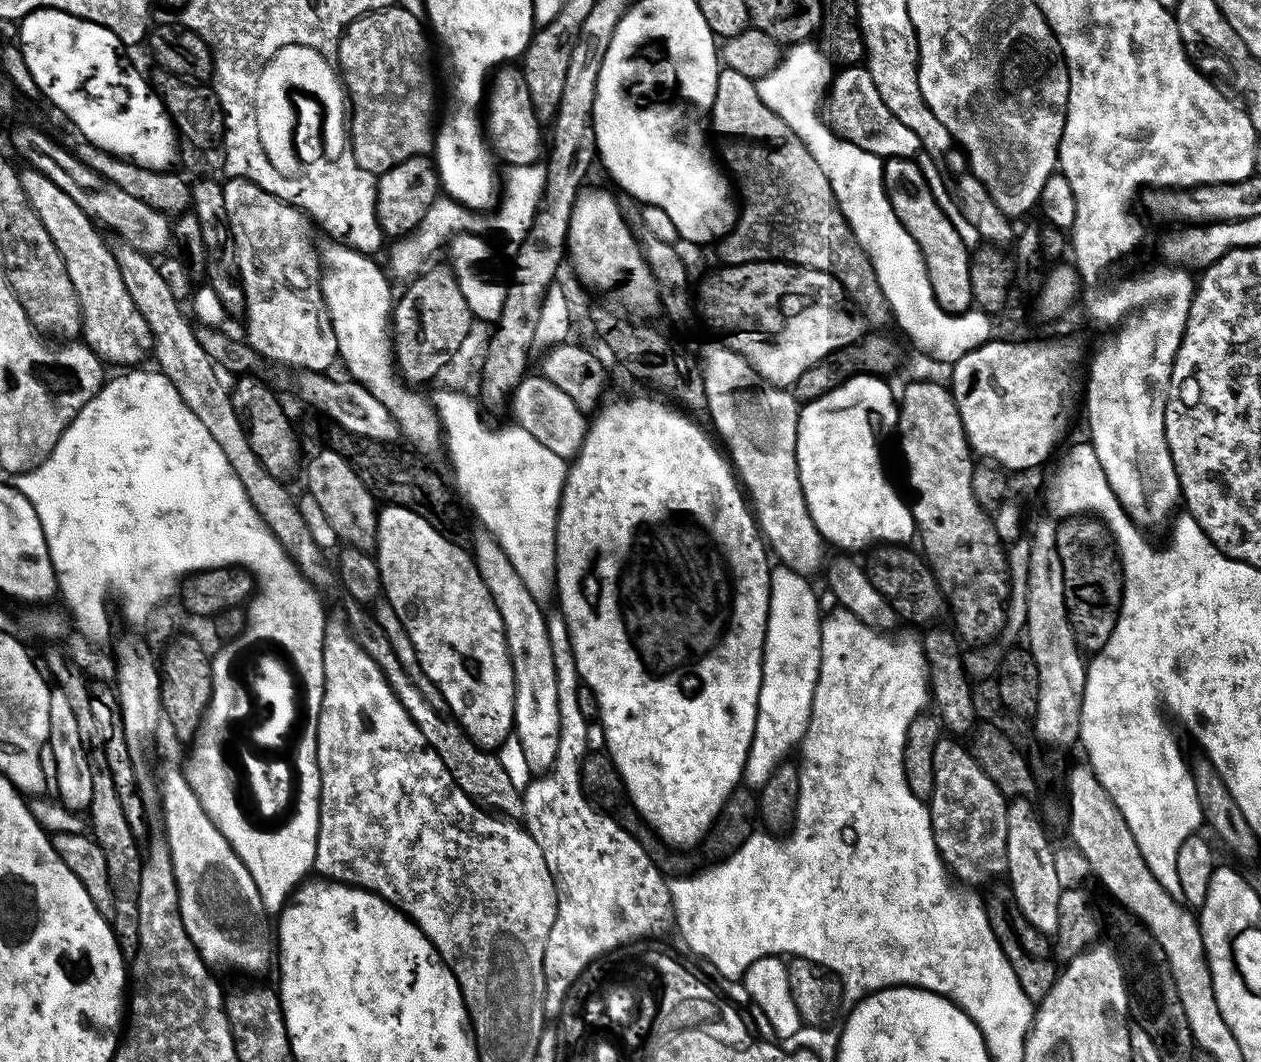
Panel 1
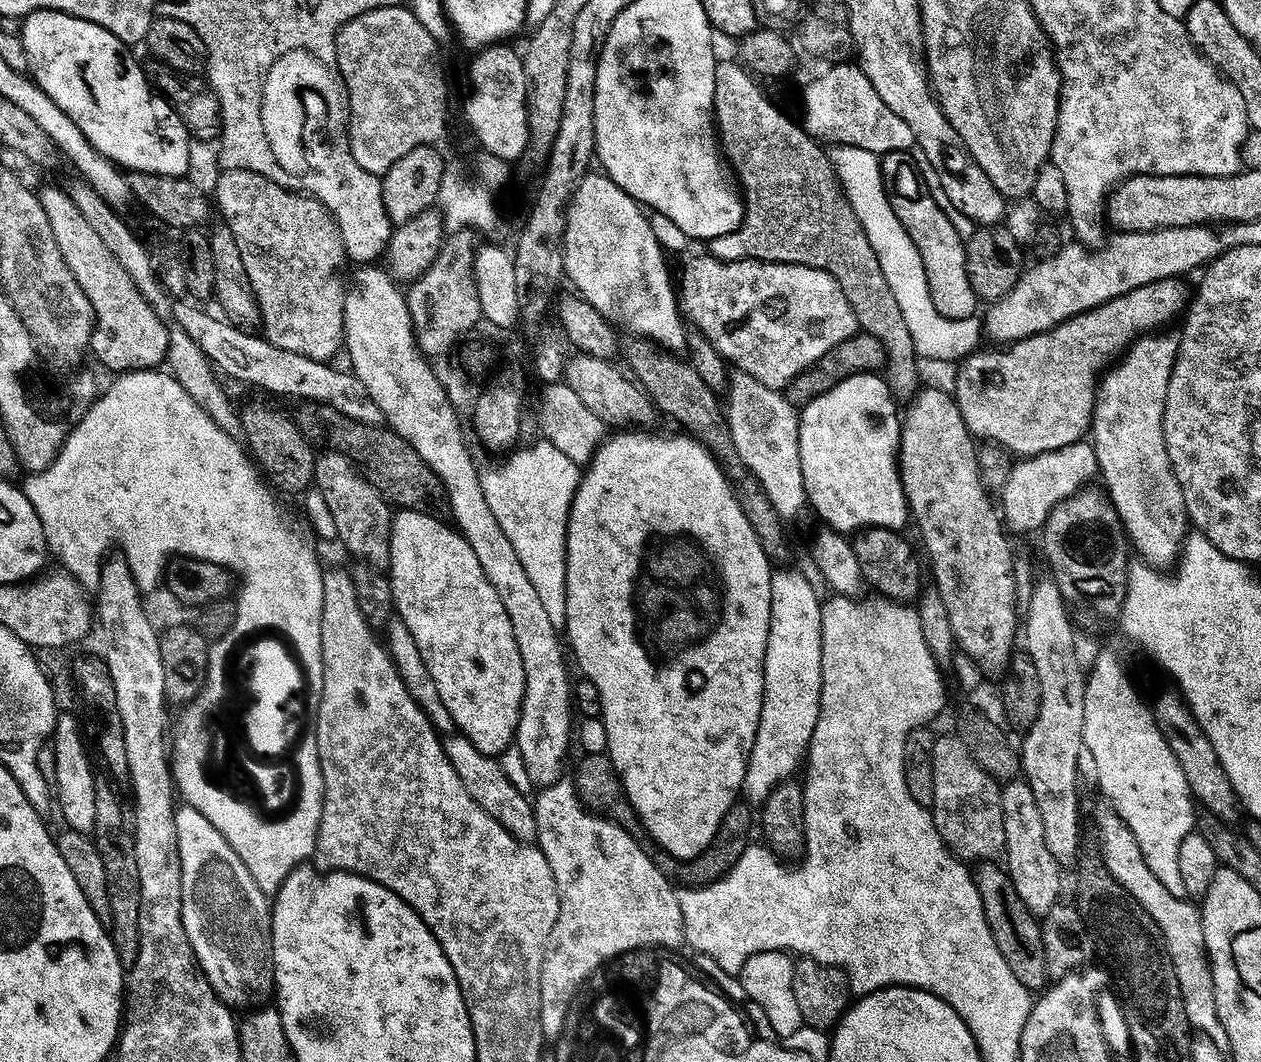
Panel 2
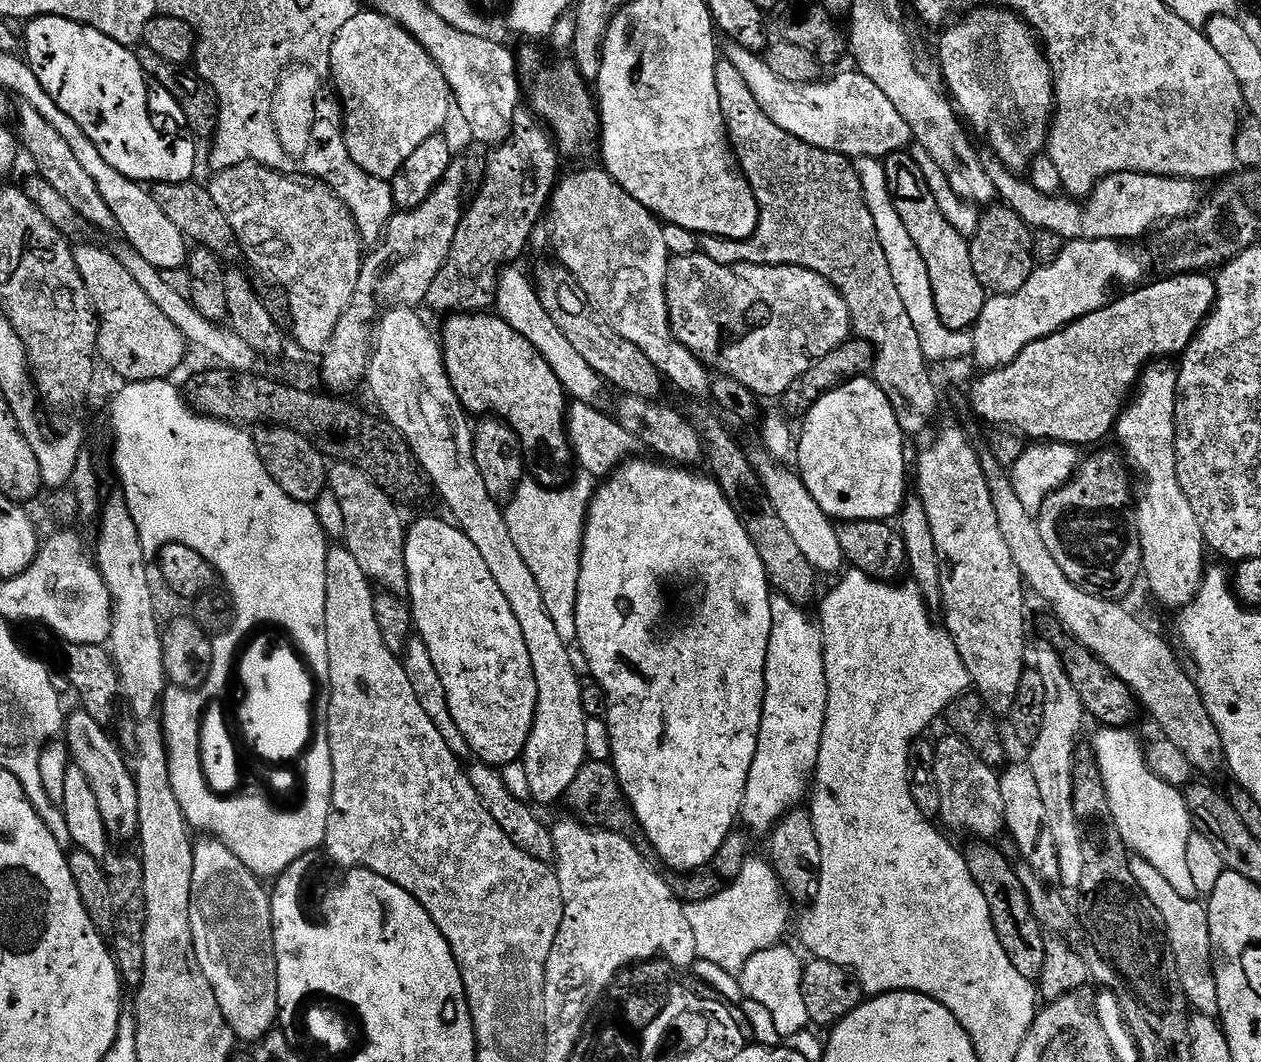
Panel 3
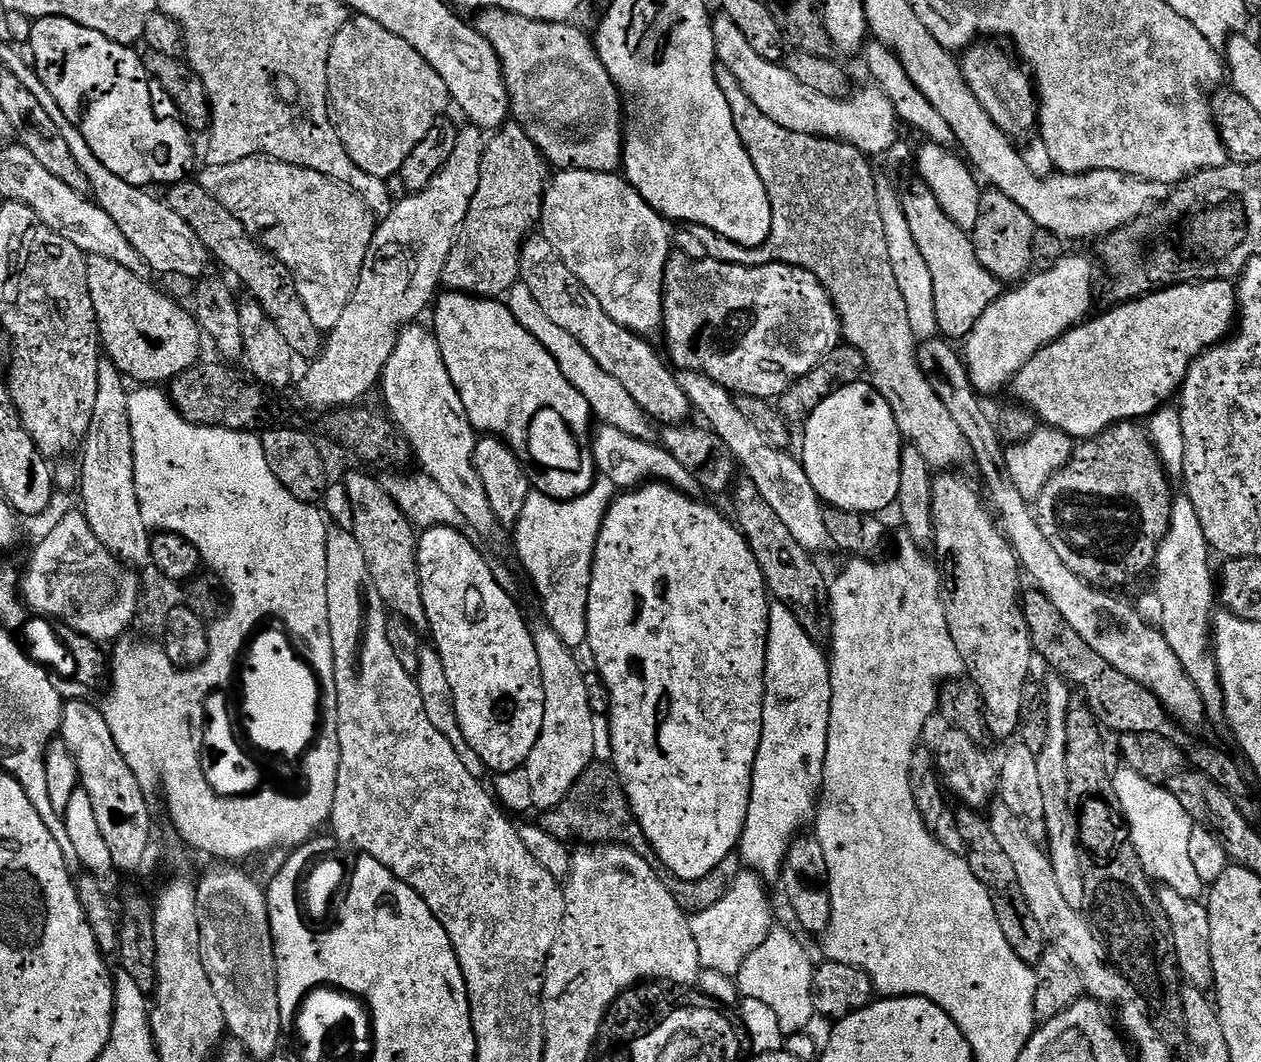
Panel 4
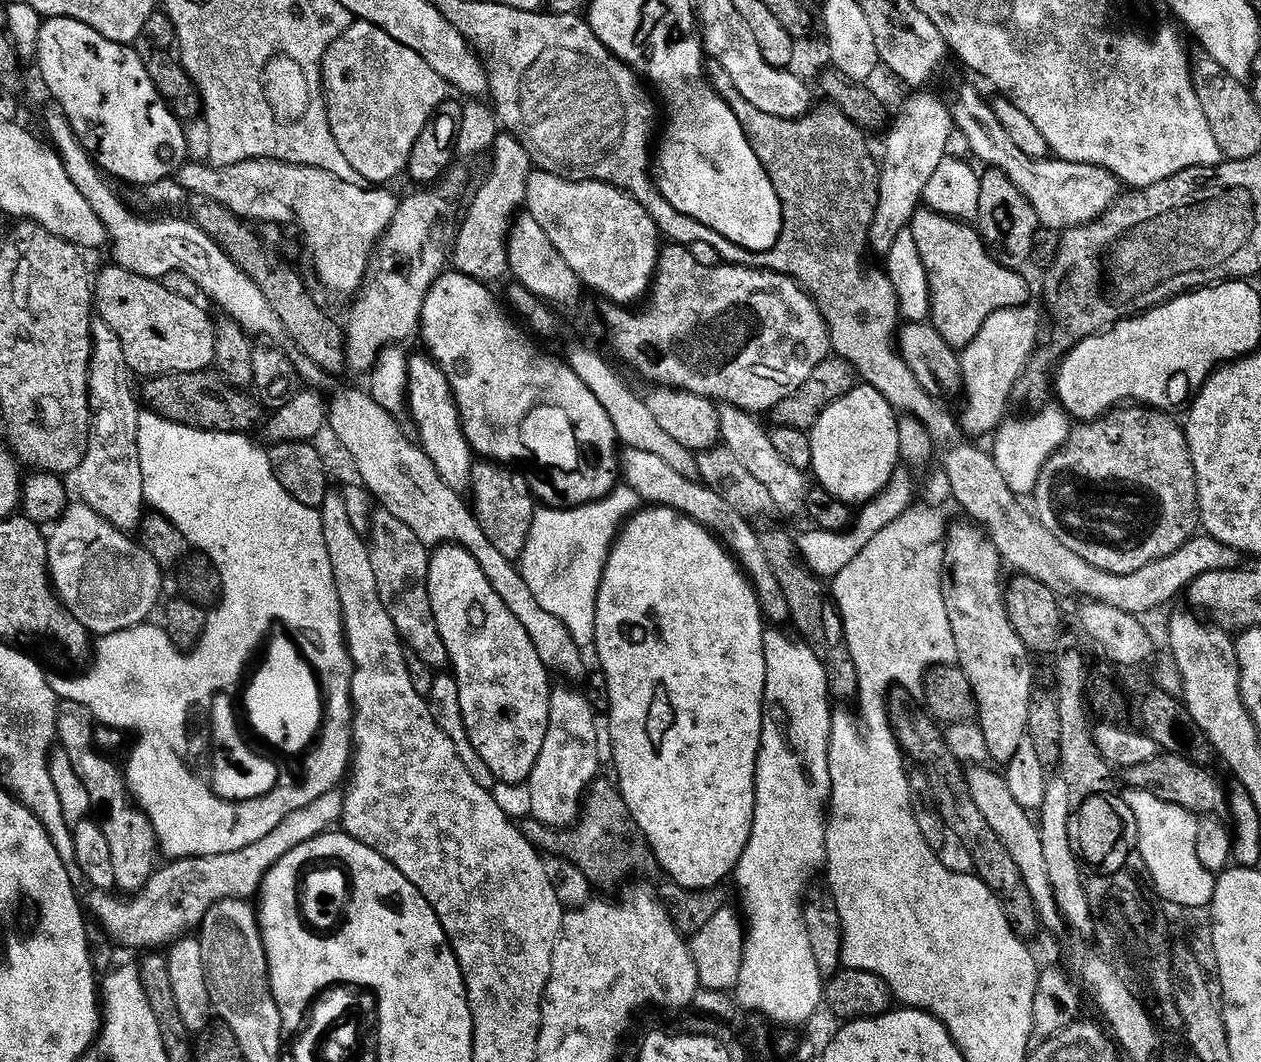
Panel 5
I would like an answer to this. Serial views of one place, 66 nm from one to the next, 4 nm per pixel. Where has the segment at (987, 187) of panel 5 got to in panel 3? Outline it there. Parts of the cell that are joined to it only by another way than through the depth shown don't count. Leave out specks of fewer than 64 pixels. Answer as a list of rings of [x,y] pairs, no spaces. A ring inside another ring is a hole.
[[[996,202],[983,209],[978,230],[970,237],[968,249],[974,274],[985,290],[1005,296],[1026,286],[1038,264],[1038,260],[1032,257],[1032,236],[1033,229],[1007,204]]]

